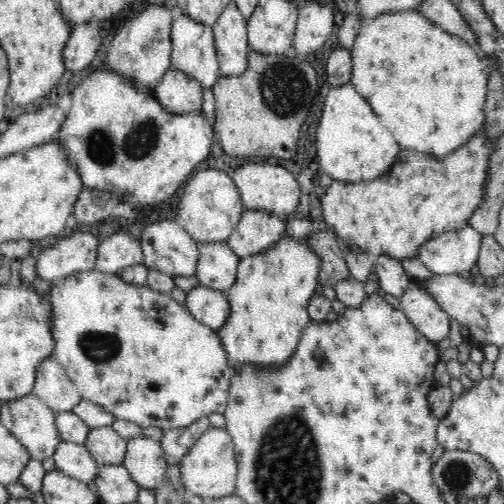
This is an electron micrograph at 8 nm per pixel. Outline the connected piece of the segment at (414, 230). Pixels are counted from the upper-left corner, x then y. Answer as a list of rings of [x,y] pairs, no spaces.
[[[484,126],[464,146],[456,149],[450,157],[434,158],[416,153],[415,150],[401,150],[392,168],[371,181],[349,184],[332,181],[321,196],[322,216],[330,231],[345,248],[355,248],[375,258],[385,254],[402,262],[404,258],[415,258],[420,246],[430,238],[436,238],[446,231],[455,231],[469,224],[469,216],[483,199],[483,184],[487,179],[487,162],[496,140],[489,140],[483,134]]]

